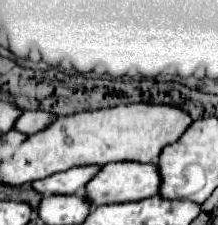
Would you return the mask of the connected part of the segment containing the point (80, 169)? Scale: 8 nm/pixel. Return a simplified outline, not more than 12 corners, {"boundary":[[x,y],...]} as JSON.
{"boundary":[[74,166],[34,182],[40,194],[84,194],[102,166]]}

